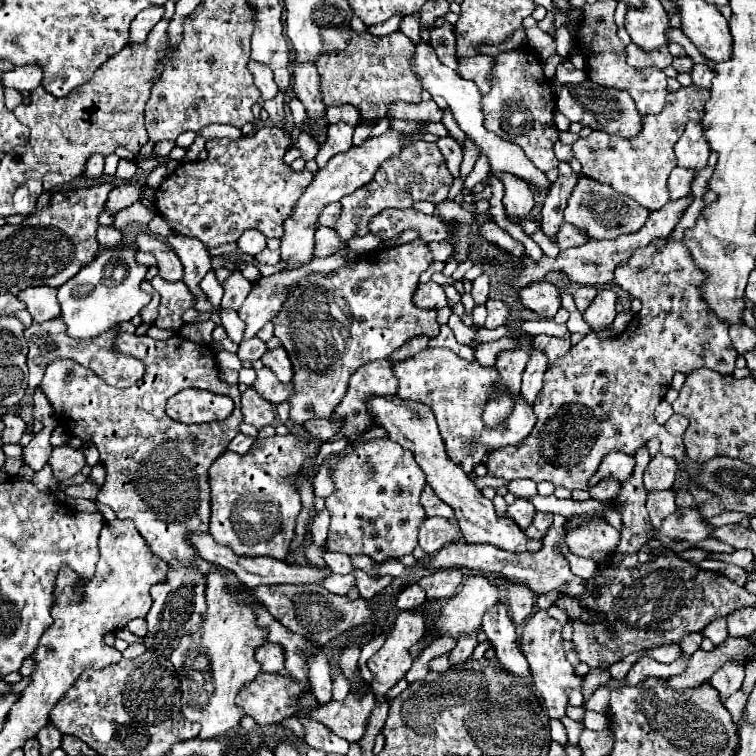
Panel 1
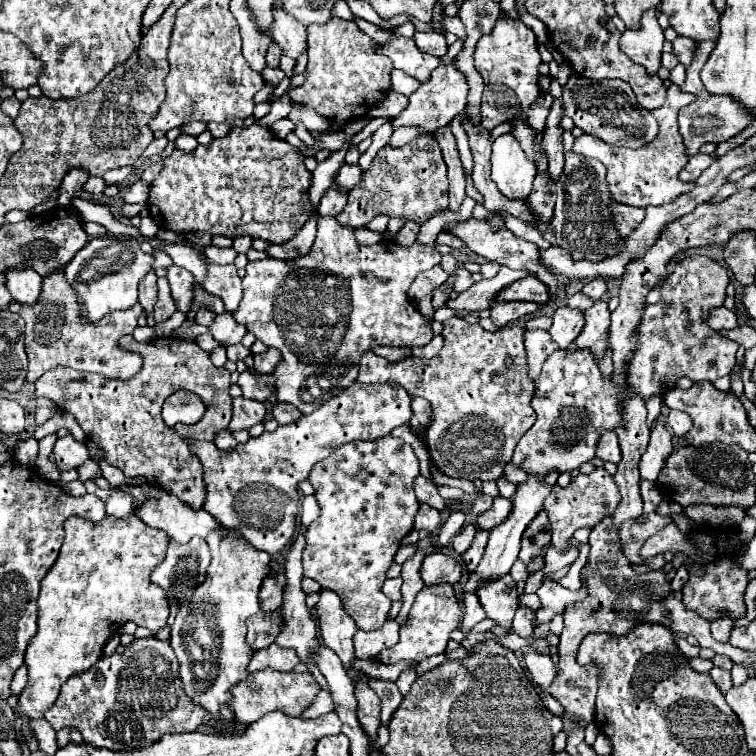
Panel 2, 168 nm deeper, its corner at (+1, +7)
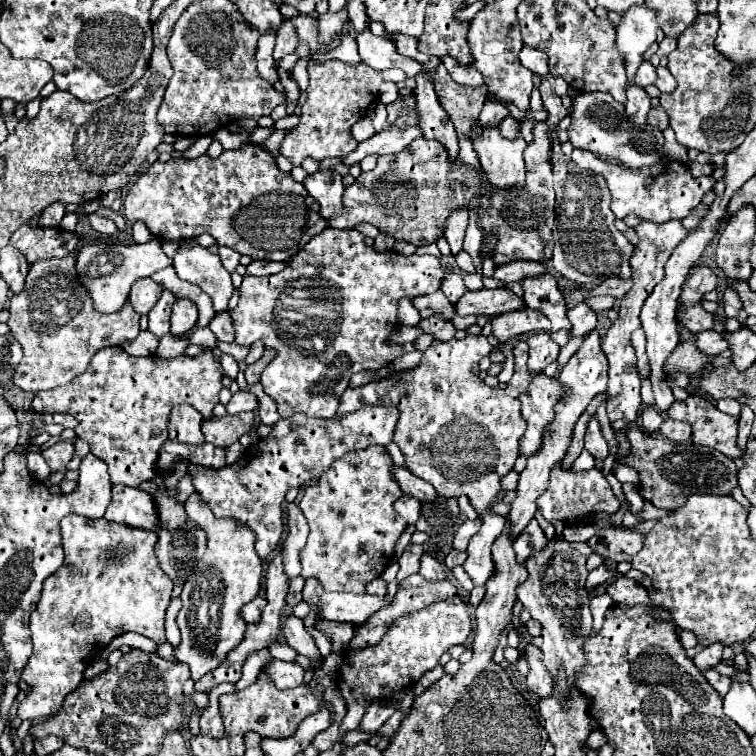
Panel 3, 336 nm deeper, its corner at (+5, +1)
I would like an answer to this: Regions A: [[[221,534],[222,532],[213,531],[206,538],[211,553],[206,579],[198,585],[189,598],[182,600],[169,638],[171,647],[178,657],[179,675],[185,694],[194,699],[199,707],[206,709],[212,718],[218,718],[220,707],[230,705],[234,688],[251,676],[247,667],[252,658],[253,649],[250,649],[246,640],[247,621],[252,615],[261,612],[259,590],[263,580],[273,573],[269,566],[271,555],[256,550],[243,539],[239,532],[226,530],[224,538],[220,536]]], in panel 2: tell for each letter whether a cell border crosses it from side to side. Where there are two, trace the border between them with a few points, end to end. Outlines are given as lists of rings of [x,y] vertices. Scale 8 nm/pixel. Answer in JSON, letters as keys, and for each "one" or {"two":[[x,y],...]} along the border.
{"A":"one"}

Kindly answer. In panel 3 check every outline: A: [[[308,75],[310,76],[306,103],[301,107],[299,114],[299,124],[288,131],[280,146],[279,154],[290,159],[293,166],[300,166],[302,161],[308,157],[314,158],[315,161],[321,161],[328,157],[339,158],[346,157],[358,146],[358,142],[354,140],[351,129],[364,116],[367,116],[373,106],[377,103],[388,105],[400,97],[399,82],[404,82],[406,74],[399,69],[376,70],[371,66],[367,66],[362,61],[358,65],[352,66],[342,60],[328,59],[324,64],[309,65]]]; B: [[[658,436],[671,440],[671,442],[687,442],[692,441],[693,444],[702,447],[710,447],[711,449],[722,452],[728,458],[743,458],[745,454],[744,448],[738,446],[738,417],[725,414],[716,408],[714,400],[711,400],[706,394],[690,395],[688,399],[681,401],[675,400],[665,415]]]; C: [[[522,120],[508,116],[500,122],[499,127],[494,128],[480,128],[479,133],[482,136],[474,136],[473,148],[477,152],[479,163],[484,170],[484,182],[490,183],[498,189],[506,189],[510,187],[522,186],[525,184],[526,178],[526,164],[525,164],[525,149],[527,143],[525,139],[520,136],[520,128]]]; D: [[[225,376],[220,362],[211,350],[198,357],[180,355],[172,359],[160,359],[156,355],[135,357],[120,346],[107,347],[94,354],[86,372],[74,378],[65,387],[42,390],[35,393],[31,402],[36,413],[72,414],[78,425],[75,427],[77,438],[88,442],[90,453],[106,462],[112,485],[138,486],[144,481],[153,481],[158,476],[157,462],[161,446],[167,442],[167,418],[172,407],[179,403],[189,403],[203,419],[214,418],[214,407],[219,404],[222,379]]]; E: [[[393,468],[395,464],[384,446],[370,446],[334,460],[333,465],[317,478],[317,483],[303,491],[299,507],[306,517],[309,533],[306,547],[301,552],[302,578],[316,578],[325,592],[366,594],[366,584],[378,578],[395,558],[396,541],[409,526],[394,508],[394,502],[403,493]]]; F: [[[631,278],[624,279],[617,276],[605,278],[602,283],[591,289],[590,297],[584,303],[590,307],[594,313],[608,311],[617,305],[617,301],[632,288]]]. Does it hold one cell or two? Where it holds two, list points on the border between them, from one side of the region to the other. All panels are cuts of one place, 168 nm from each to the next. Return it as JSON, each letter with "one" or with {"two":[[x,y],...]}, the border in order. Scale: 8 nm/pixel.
{"A":{"two":[[397,82],[387,80],[379,87],[379,102]]},"B":{"two":[[666,417],[685,421],[691,428],[690,439]]},"C":{"two":[[499,127],[498,131],[502,136],[507,138],[519,136]]},"D":"one","E":"one","F":{"two":[[590,297],[592,295],[606,294],[617,300]]}}

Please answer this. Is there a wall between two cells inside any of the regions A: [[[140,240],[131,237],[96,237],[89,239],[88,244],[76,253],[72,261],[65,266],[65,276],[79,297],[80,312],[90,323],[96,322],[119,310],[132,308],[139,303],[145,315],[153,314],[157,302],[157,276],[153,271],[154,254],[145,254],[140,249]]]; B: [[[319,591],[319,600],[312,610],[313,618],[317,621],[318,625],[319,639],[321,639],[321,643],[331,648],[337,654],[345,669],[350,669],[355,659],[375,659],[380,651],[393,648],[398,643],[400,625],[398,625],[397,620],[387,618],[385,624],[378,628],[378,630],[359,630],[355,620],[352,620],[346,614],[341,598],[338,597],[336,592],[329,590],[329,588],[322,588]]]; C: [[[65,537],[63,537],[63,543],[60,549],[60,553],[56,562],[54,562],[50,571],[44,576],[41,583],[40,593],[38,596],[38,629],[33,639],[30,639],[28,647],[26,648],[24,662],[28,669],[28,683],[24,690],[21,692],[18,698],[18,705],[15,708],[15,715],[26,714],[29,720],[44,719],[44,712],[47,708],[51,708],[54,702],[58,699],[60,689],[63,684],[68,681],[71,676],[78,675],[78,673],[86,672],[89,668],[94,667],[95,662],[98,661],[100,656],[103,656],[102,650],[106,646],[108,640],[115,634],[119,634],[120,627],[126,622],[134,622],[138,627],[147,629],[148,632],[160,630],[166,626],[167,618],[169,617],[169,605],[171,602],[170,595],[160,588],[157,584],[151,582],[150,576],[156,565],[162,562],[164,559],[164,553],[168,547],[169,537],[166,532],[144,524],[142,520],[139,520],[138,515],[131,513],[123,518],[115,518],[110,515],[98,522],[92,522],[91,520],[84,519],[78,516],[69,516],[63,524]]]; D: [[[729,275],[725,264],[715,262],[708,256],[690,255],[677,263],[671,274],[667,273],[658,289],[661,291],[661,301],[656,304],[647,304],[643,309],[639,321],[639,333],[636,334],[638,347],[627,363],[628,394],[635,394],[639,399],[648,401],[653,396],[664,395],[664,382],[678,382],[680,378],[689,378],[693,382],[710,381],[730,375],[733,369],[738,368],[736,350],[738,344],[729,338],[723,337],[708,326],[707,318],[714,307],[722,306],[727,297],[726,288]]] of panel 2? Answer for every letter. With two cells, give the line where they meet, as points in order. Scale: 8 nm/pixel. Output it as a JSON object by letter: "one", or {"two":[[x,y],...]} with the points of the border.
{"A":{"two":[[152,271],[148,271],[137,284],[138,302]]},"B":{"two":[[358,629],[352,636],[353,653],[356,658]]},"C":"one","D":"one"}

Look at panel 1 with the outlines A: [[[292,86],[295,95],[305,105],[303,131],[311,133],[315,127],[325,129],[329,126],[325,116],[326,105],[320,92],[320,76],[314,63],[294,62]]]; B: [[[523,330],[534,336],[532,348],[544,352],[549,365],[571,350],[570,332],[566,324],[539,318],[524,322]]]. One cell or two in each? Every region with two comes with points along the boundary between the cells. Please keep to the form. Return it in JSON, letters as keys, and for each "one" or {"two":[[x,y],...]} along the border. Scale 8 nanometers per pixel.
{"A":"one","B":{"two":[[569,334],[555,336],[539,333],[534,336]]}}

